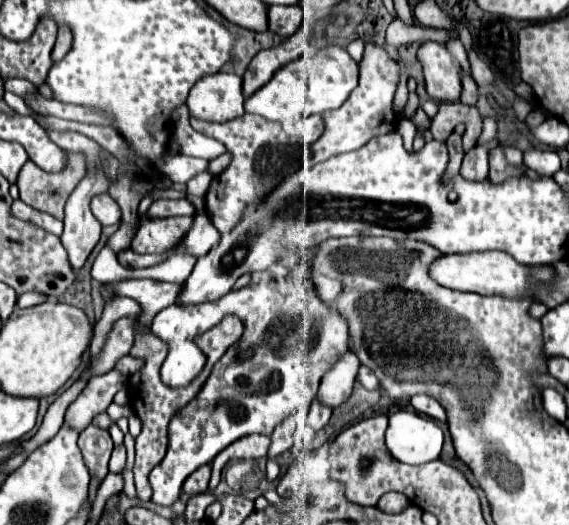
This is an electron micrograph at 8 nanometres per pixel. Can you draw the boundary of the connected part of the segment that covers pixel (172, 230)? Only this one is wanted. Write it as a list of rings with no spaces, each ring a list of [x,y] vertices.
[[[147,214],[141,216],[141,226],[135,234],[135,240],[131,244],[131,250],[137,254],[161,254],[185,236],[185,232],[191,228],[193,218],[191,216],[175,216],[175,218],[149,218]]]

